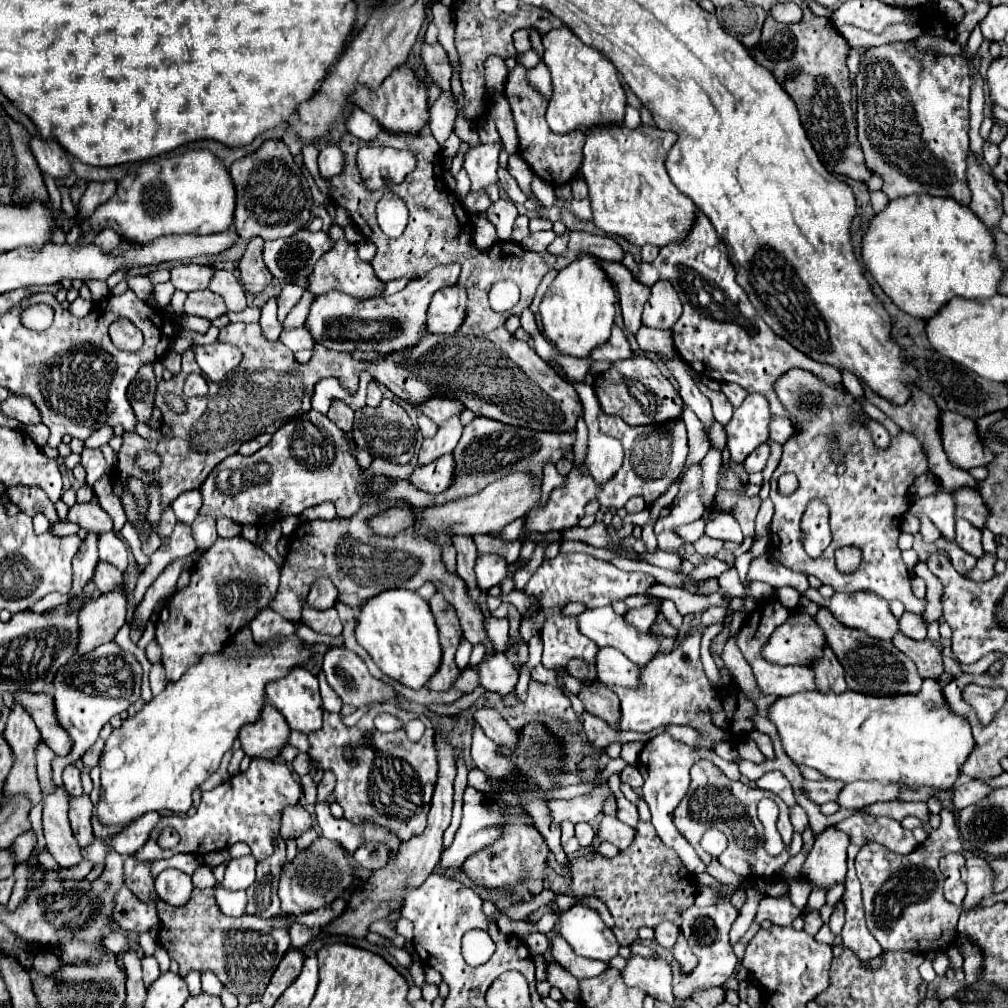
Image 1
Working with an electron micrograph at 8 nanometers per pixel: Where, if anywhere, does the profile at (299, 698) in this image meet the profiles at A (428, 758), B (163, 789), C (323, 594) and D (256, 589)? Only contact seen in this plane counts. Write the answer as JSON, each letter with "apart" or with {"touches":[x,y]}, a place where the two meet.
{"A":{"touches":[321,724]},"B":{"touches":[277,679]},"C":"apart","D":"apart"}

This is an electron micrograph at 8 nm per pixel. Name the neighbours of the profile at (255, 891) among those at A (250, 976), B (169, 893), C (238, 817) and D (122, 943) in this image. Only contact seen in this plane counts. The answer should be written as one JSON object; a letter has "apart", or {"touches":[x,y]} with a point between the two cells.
{"A":{"touches":[259,917]},"B":"apart","C":{"touches":[272,848]},"D":"apart"}

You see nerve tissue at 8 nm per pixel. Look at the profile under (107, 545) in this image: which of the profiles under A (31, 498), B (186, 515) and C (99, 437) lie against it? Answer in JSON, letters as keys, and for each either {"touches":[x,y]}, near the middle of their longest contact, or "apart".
{"A":"apart","B":"apart","C":"apart"}

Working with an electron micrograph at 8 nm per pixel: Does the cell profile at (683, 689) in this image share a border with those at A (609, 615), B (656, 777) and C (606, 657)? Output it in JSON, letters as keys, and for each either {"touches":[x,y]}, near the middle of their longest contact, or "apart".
{"A":{"touches":[647,662]},"B":{"touches":[701,748]},"C":{"touches":[637,681]}}

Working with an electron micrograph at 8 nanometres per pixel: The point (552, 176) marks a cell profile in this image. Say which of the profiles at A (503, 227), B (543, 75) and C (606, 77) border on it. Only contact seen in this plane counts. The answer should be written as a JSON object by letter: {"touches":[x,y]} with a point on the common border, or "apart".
{"A":"apart","B":{"touches":[535,87]},"C":{"touches":[554,131]}}

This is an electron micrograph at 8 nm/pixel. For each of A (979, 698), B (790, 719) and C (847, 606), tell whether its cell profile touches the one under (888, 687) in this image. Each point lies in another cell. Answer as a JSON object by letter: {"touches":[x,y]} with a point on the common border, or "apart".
{"A":"apart","B":{"touches":[887,696]},"C":{"touches":[853,627]}}

